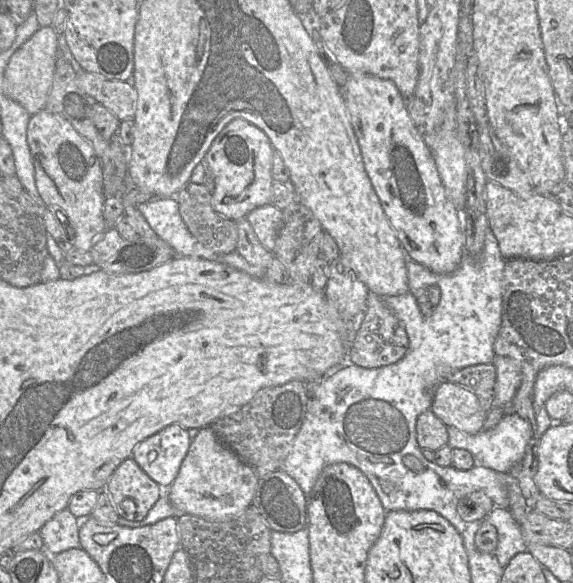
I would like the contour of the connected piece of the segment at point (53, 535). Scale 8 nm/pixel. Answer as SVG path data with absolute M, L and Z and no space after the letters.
M68 509L56 513L39 530L43 539L42 552L47 556L80 547L79 526L82 519L76 518Z

